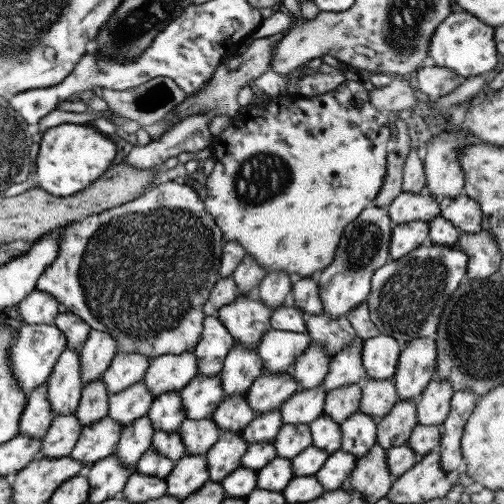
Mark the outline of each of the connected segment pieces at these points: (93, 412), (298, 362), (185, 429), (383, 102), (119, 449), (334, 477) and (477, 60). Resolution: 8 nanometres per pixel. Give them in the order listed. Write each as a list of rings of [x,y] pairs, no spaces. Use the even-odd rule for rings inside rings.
[[[101,378],[85,383],[80,394],[74,414],[81,428],[90,426],[107,415],[108,394],[105,382]]]
[[[310,342],[307,348],[295,360],[289,370],[300,389],[315,388],[327,375],[331,356],[325,354],[325,348]]]
[[[184,419],[176,431],[185,448],[185,455],[201,456],[219,438],[217,426],[209,419]]]
[[[392,77],[385,86],[369,87],[369,104],[374,110],[385,111],[388,114],[405,110],[415,104],[415,84],[408,77]]]
[[[146,416],[133,420],[127,427],[120,429],[120,435],[114,450],[117,460],[125,468],[135,468],[137,460],[149,450],[154,430]]]
[[[336,450],[323,461],[321,468],[314,474],[315,480],[320,482],[323,490],[340,488],[354,467],[354,460],[354,456],[349,452]]]
[[[465,12],[449,14],[433,32],[427,47],[427,56],[439,68],[449,68],[462,80],[469,76],[486,74],[497,64],[497,52],[493,40],[493,30]]]

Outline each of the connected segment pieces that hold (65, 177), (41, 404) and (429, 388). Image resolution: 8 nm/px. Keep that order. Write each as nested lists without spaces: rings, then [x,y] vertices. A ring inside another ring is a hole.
[[[63,123],[42,133],[32,153],[36,153],[37,187],[53,196],[65,197],[85,189],[110,167],[115,158],[115,141],[99,133],[93,126]]]
[[[43,382],[26,395],[25,406],[17,424],[18,434],[40,440],[49,429],[52,418],[51,404],[47,400],[47,382]]]
[[[431,379],[415,400],[416,424],[441,425],[449,412],[449,399],[453,392],[447,380]]]

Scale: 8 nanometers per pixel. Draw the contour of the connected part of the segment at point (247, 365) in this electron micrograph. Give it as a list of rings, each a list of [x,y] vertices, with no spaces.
[[[234,345],[223,359],[221,370],[221,388],[224,396],[245,394],[251,382],[262,374],[263,364],[257,356],[256,348],[241,348]]]

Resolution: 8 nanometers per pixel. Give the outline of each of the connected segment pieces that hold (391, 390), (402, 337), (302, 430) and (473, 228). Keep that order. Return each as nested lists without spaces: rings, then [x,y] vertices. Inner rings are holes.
[[[366,378],[360,384],[358,412],[377,421],[398,401],[392,378],[371,380]]]
[[[424,242],[399,260],[389,259],[376,268],[365,298],[369,318],[381,336],[391,336],[401,350],[409,340],[435,338],[445,302],[466,275],[467,255],[456,246]]]
[[[282,424],[273,438],[272,444],[277,457],[291,460],[301,450],[312,445],[310,428],[303,424]]]
[[[464,193],[455,199],[441,199],[438,201],[439,216],[453,224],[460,232],[477,234],[482,218],[479,206]]]

